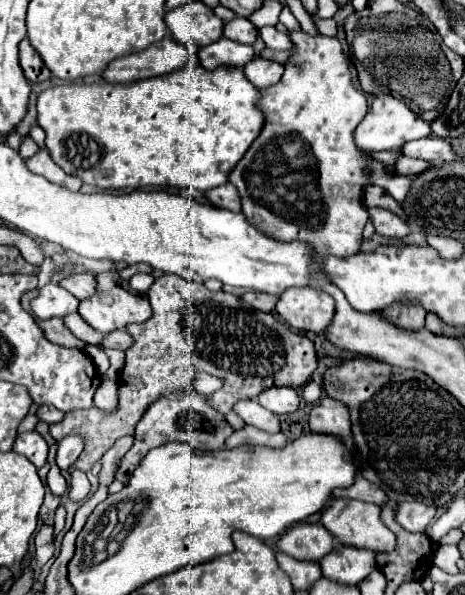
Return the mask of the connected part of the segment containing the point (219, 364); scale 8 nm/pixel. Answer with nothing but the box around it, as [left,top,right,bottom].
[49,274,317,473]

